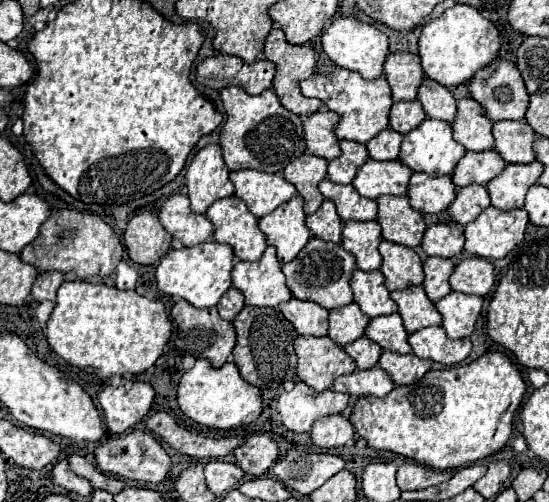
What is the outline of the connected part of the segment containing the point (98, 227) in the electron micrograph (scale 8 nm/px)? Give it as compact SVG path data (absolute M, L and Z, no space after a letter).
M54 210L50 218L42 224L40 236L20 252L20 258L28 264L34 264L40 272L58 270L66 274L74 270L76 276L82 280L108 276L116 270L122 256L124 246L118 234L100 216L80 210Z

